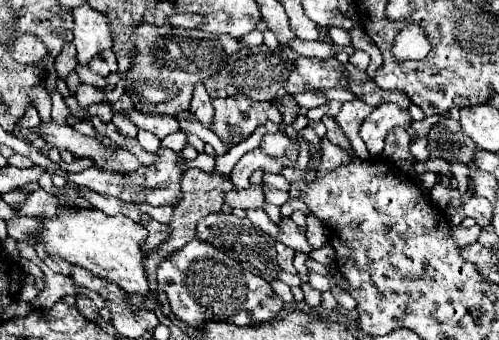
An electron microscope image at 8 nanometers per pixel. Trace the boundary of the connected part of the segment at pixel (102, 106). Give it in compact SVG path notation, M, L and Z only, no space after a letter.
M94 103L94 105L90 105L88 107L88 111L92 113L92 115L98 115L102 121L110 121L112 119L112 105L110 103Z

